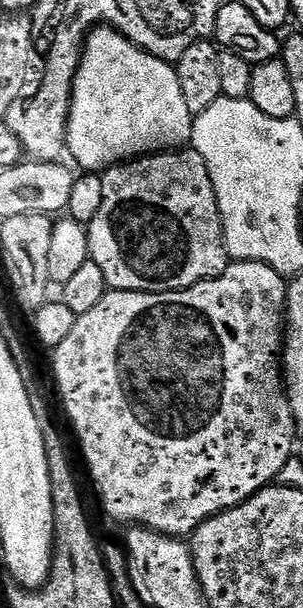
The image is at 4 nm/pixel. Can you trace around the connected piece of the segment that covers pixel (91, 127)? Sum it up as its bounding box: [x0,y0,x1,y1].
[66,27,195,171]

